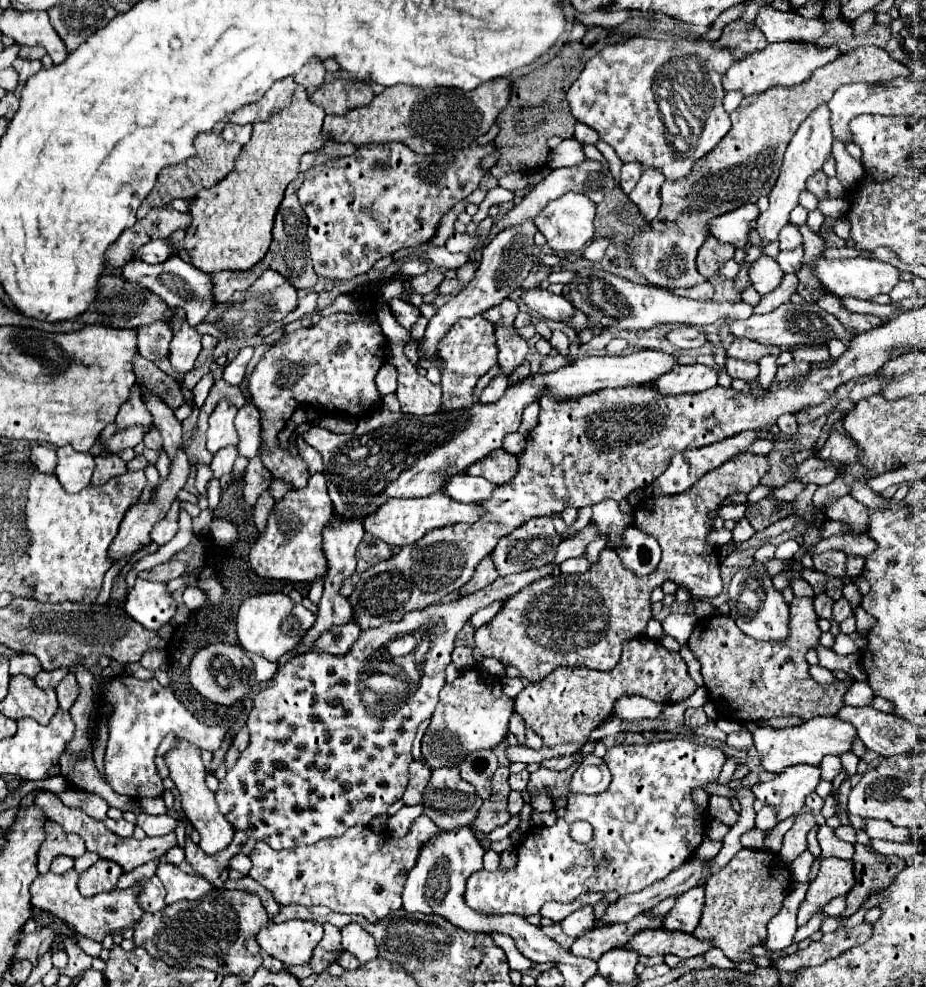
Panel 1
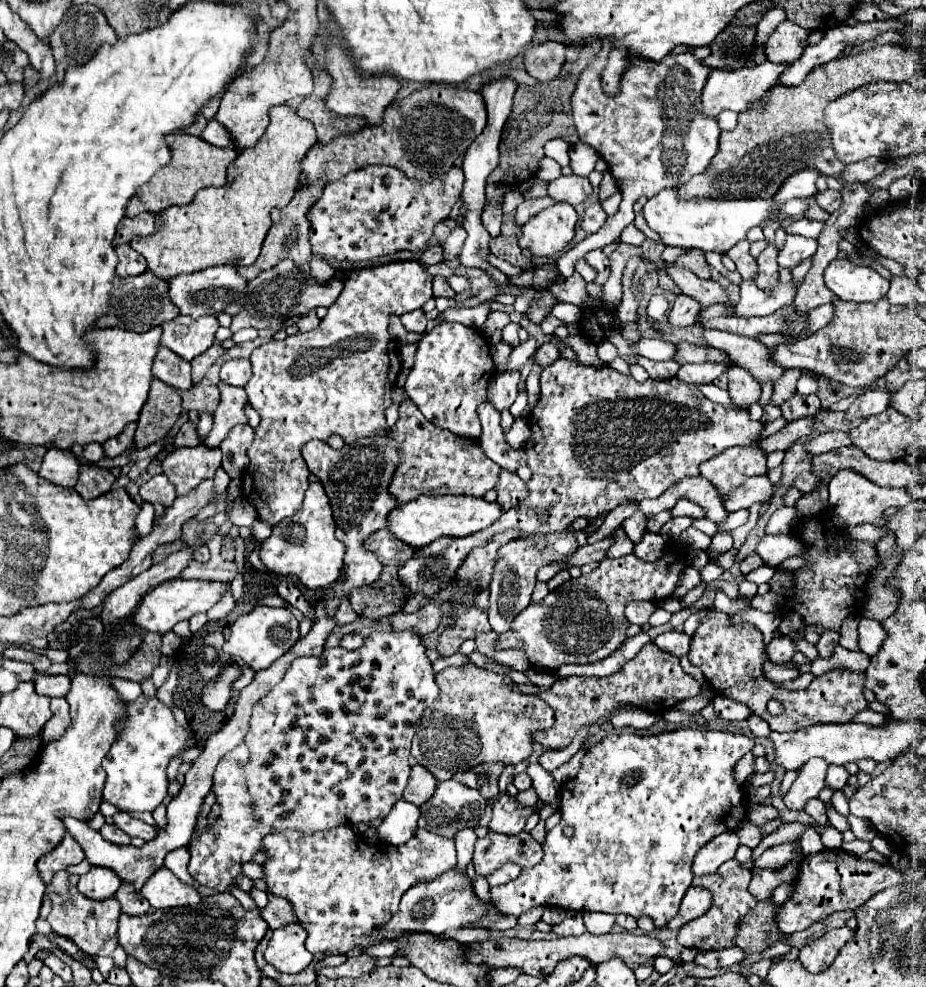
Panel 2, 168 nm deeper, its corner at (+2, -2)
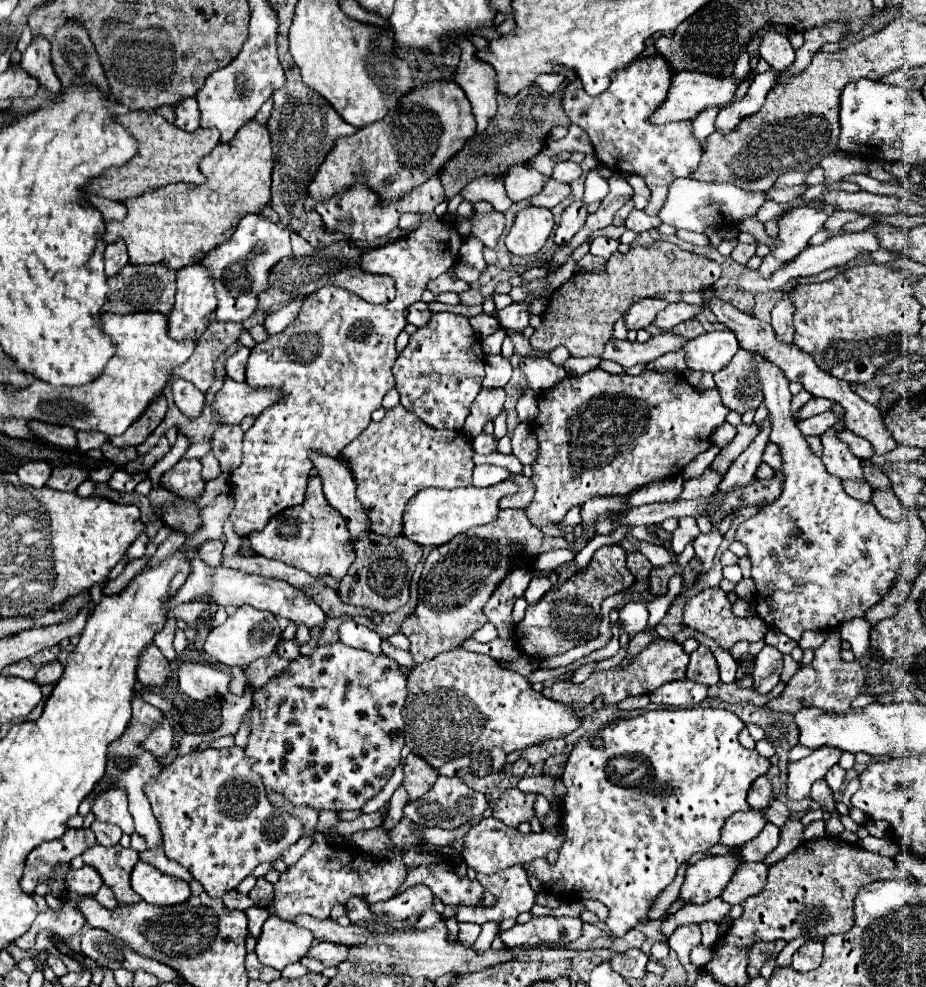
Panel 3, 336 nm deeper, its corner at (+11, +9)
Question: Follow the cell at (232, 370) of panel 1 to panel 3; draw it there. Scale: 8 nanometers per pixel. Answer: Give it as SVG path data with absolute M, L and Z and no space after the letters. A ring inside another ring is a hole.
M239 348L233 356L227 358L225 362L225 372L229 378L233 378L235 382L243 382L245 380L245 364L249 358L249 348Z

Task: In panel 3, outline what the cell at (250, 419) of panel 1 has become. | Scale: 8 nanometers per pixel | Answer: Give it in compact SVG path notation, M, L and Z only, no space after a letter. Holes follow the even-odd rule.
M219 426L211 438L213 454L221 464L221 472L229 474L241 464L241 438L243 430L241 426Z

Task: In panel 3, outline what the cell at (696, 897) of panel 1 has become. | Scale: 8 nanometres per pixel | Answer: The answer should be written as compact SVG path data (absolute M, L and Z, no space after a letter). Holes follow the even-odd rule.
M737 852L725 856L703 858L687 868L685 882L681 886L679 898L685 904L705 904L711 898L721 896L725 886L729 884L733 872L737 870Z

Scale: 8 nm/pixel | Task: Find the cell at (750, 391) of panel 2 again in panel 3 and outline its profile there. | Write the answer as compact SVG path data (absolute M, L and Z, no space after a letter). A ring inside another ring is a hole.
M739 350L733 360L715 374L715 384L721 392L723 404L741 414L763 402L761 386L751 366L751 354L745 350Z

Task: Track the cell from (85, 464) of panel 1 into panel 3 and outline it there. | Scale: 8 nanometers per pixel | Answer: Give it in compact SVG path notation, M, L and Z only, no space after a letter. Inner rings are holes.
M33 460L33 462L23 464L23 466L17 470L19 480L21 480L23 484L35 486L35 488L45 486L45 482L49 480L51 472L53 472L53 464L47 462L47 460Z

